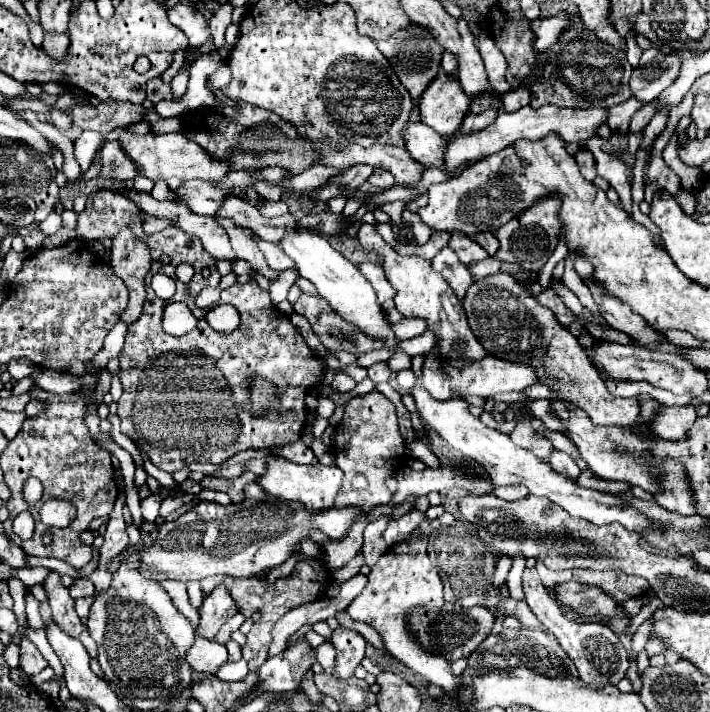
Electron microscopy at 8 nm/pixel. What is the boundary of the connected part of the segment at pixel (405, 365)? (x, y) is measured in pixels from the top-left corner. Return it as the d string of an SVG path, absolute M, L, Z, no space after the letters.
M397 351L389 361L387 361L387 365L391 367L391 371L403 371L403 369L411 369L411 357L409 355L405 355L405 353L401 353L401 351Z

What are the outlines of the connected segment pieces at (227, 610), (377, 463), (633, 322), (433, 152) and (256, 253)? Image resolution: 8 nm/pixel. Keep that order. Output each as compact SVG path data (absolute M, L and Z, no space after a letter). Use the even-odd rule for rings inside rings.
M223 583L215 587L215 591L203 599L203 605L199 609L199 625L195 629L195 635L213 641L219 627L237 613L237 605L231 599L229 591L223 589Z
M371 391L361 397L353 397L345 405L343 421L337 427L335 435L335 457L337 467L345 473L343 479L343 491L339 493L339 501L335 501L335 507L347 507L355 505L361 509L371 509L371 505L381 505L389 497L389 489L385 487L385 479L391 477L403 461L403 437L399 433L395 405L381 395L379 391ZM357 473L363 473L369 481L369 487L365 491L355 491L351 487L351 481Z
M587 275L583 281L591 289L591 295L593 295L595 303L599 307L599 313L605 319L607 325L611 325L613 329L629 333L639 343L655 343L655 341L663 339L655 331L647 329L647 323L643 321L643 317L633 313L631 307L627 307L625 303L619 303L619 299L609 295L607 291L603 293L603 289L599 285L595 285L595 277L593 275Z
M411 121L407 127L407 145L405 149L411 153L415 161L419 161L425 167L445 167L445 145L439 133L433 129L427 129L427 125L419 125L419 121Z
M221 219L219 223L223 225L223 229L227 229L229 239L231 239L231 245L235 247L237 257L241 257L243 261L247 261L253 271L261 273L261 275L267 277L269 281L275 281L275 279L279 277L279 273L273 271L273 269L267 265L263 253L257 249L257 243L255 243L255 239L253 239L253 229L241 227L241 225L237 225L235 221L231 221L231 219Z

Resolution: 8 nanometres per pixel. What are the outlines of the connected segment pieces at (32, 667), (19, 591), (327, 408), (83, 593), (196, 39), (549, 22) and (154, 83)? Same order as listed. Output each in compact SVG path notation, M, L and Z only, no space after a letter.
M23 637L21 641L21 665L19 665L27 675L37 675L41 669L47 667L47 661L43 659L43 655L35 649L35 645L31 645L29 639Z
M11 577L8 581L10 594L14 600L12 611L17 617L20 625L28 626L26 613L25 613L25 593L26 587L22 581L17 577Z
M323 395L317 397L317 413L319 415L323 415L325 419L329 419L333 415L333 409L335 409L335 403L329 397L323 397Z
M77 579L71 587L69 587L73 599L79 599L79 597L89 597L89 595L95 595L95 587L89 579Z
M177 3L175 7L167 9L167 17L173 25L177 25L187 35L191 47L201 47L205 41L211 39L209 23L195 7Z
M559 13L555 17L543 19L543 21L533 21L531 29L535 29L535 51L545 51L547 47L557 43L557 33L563 31L563 27L567 25L565 21L565 13Z
M161 75L153 77L149 83L147 83L147 99L151 103L159 103L159 101L173 101L173 91L171 91L171 85L165 83L161 79Z

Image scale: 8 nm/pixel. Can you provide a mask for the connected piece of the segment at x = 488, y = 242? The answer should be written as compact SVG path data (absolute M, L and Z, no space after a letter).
M485 231L485 233L477 233L475 235L475 241L493 257L495 255L495 251L499 249L499 241L495 241L495 235L493 233L489 233L489 231Z

